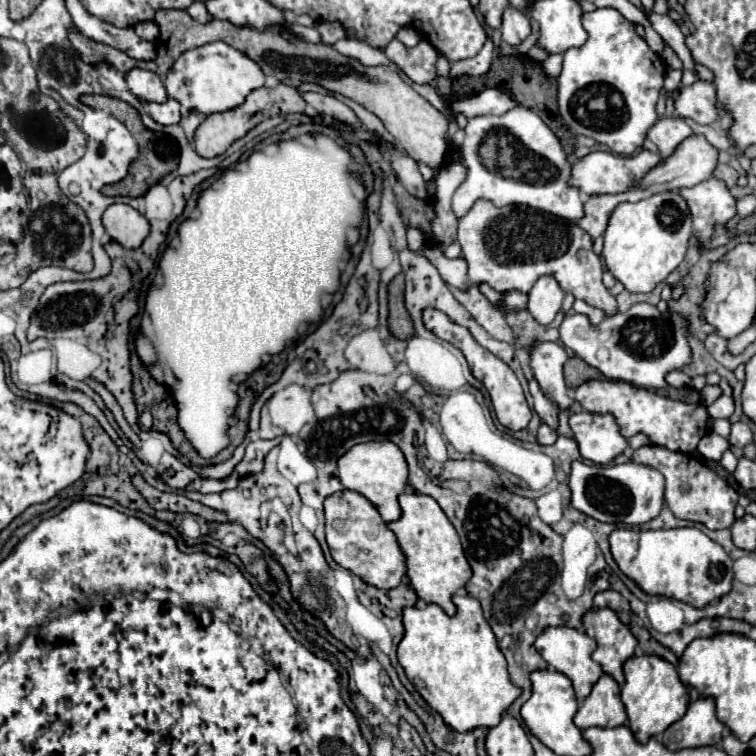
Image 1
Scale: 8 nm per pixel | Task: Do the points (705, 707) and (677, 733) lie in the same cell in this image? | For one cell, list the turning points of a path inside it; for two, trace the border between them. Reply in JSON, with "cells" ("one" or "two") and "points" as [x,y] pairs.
{"cells":"one","points":[[692,720]]}

